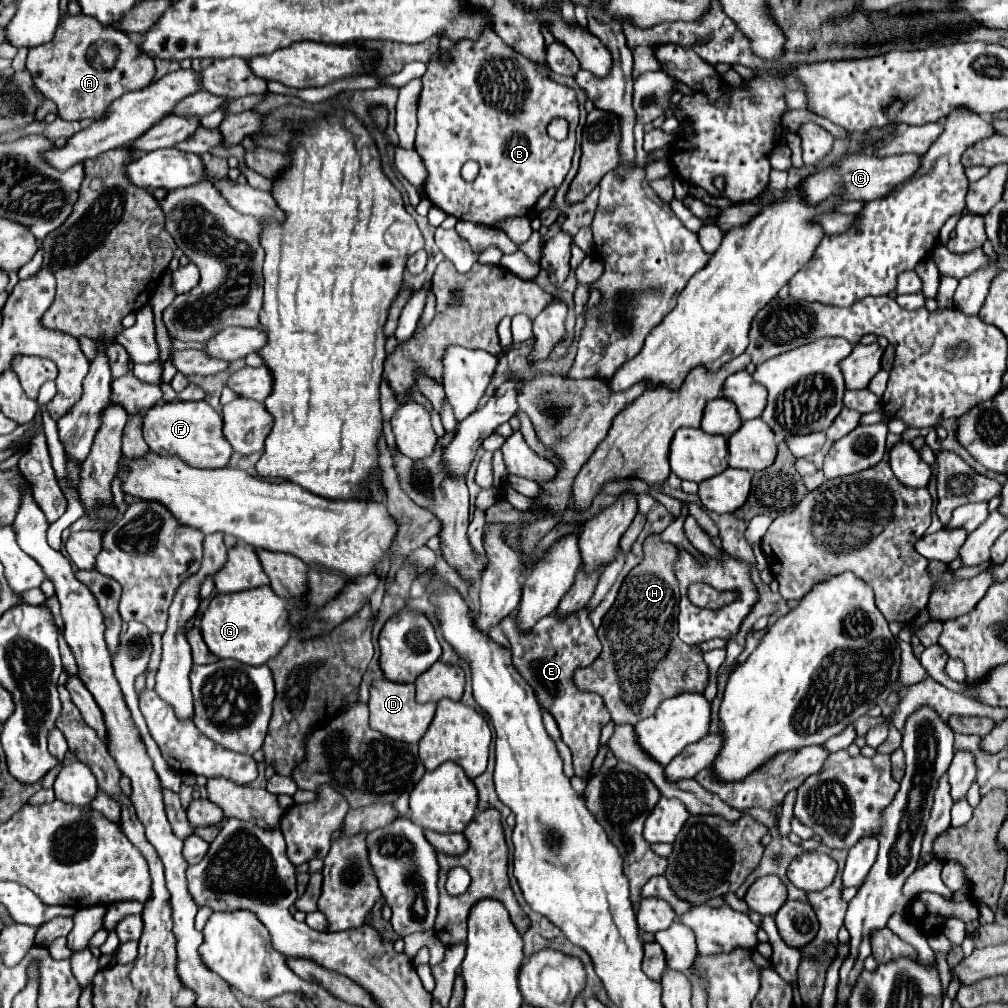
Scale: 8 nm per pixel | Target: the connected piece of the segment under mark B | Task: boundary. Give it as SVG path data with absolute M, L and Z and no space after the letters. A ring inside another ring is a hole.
M491 28L483 30L483 34L479 36L479 40L459 40L459 44L455 42L455 46L447 50L447 56L451 58L449 64L443 64L439 60L439 56L441 56L441 52L435 52L431 56L431 60L427 64L427 72L423 74L423 92L421 92L421 100L419 100L419 112L417 112L419 128L417 128L417 140L415 140L415 150L423 158L423 162L427 166L427 172L429 172L429 178L425 182L425 190L427 190L427 196L429 196L431 204L435 204L437 208L441 208L445 214L455 216L457 220L469 220L469 222L483 224L483 226L493 226L495 222L499 222L503 218L525 216L525 214L533 212L539 196L545 190L549 190L549 188L559 188L561 182L563 182L563 178L567 176L567 172L571 168L571 158L573 158L573 150L575 150L575 128L577 128L577 122L579 122L579 102L577 102L575 90L569 88L569 86L563 86L563 84L557 84L557 82L545 78L539 72L539 64L537 62L527 60L521 52L513 50L511 46L507 46ZM553 118L565 118L569 122L569 136L563 142L557 142L551 136L547 136L547 124ZM467 160L475 160L479 164L479 174L477 174L477 178L473 182L465 182L461 178L461 174L459 174L461 166Z

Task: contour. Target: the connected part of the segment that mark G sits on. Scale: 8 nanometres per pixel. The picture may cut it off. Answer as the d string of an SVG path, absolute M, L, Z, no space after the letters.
M271 586L233 594L215 594L201 616L201 632L209 650L217 658L231 658L249 666L261 666L271 656L277 656L289 640L289 626L287 602L279 598Z

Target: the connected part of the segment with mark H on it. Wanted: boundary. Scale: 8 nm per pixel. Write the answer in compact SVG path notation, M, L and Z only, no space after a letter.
M651 534L643 542L643 552L643 562L627 574L615 604L597 630L603 646L599 658L591 666L575 672L575 684L585 692L603 696L615 724L637 724L653 716L663 700L683 692L701 694L709 682L709 668L703 662L699 646L683 644L675 632L675 616L679 614L675 562L679 558L679 548L663 542L659 534Z

